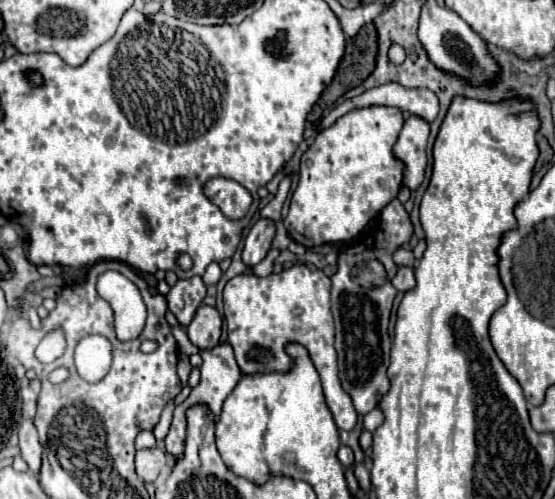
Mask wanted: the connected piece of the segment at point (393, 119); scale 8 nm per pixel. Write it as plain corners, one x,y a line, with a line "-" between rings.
370,105
348,111
340,119
336,119
334,125
322,129
316,135
314,143
306,149
306,153
300,159
300,181
296,191
292,193
288,217
284,219
290,239
298,241
308,249
324,243
350,241
368,225
372,217
376,217
398,195
398,189
402,187
404,165
402,161
398,161
398,157
394,157
392,147
398,141
402,125
404,115
400,109

